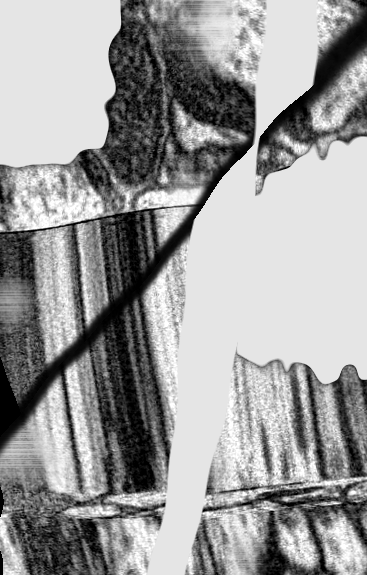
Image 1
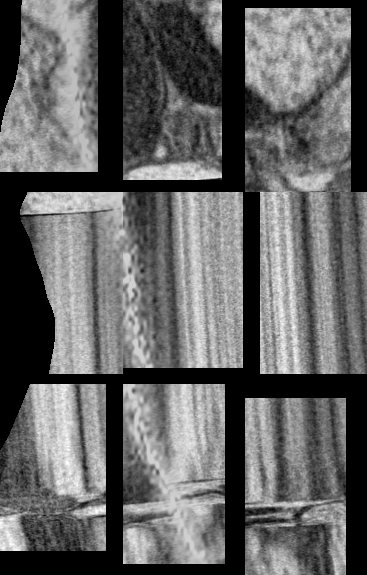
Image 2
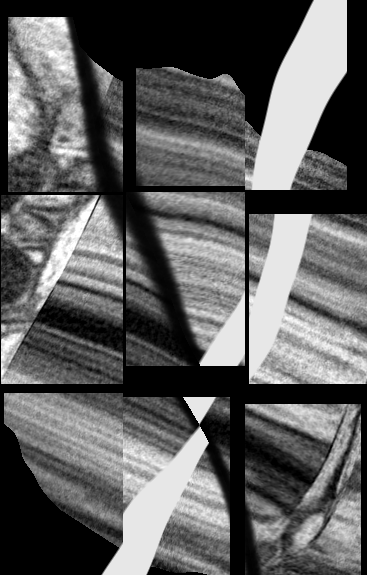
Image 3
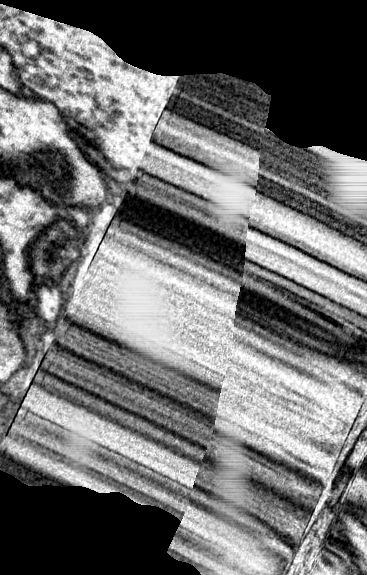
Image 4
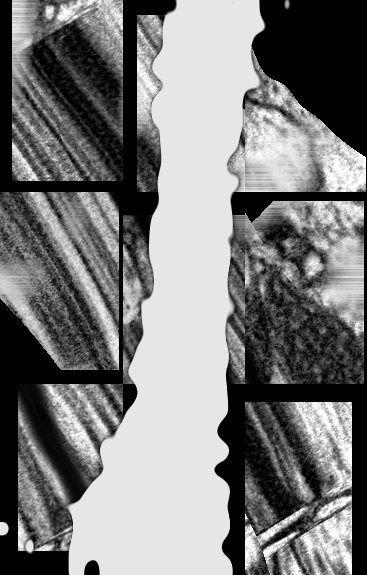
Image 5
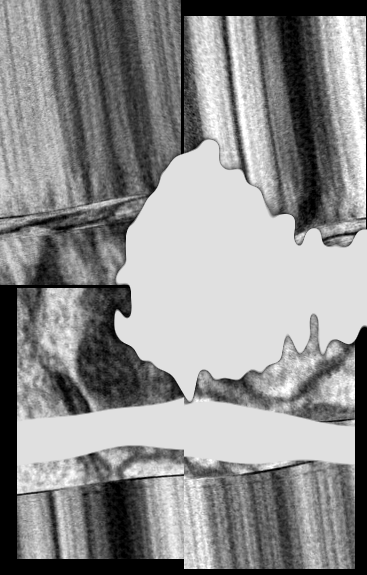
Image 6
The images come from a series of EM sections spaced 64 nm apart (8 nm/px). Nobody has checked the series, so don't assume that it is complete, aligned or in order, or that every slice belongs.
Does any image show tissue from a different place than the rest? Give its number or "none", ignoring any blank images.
none

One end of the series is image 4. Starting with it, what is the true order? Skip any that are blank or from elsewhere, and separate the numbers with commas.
4, 6, 1, 2, 3, 5

